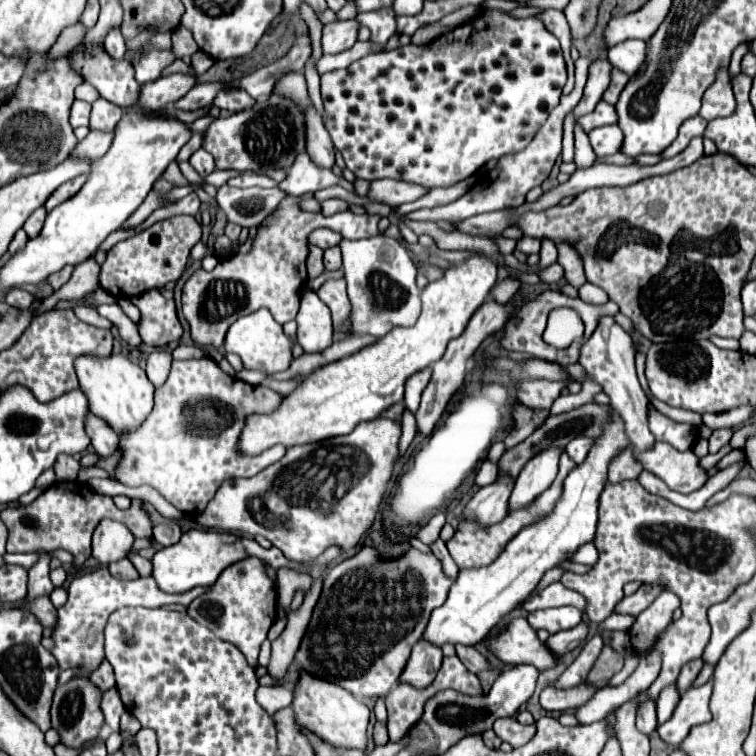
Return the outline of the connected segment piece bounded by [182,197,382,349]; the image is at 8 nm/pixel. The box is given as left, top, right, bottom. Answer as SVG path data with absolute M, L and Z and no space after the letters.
M286 197L278 211L264 219L264 225L258 229L254 247L248 255L232 255L222 259L214 271L198 269L184 285L182 291L182 313L190 323L192 341L200 347L220 347L230 325L260 307L266 307L278 323L292 321L300 307L300 289L302 273L306 271L308 255L308 235L318 227L330 227L338 231L344 239L364 239L378 235L380 215L354 215L352 211L334 213L330 217L322 213L300 211L294 197Z

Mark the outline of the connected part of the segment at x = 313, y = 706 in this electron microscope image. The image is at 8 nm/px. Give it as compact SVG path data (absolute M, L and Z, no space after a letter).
M302 673L294 691L292 707L296 711L298 723L302 723L308 731L312 731L322 741L332 743L334 747L340 749L358 749L366 753L366 745L368 745L366 731L370 723L370 709L346 689Z

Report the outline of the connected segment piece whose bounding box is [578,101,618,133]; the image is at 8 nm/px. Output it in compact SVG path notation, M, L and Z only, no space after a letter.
M600 101L592 113L588 113L588 115L584 115L584 117L578 119L578 125L584 127L586 133L590 133L596 127L614 125L614 123L618 123L616 109L612 105L608 105L608 103L604 103L604 101Z

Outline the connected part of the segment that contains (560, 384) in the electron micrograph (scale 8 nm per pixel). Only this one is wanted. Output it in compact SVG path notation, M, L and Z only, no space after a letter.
M576 379L522 381L516 385L516 395L524 407L528 407L532 411L548 411L552 407L552 403L560 397L562 389L566 389L574 381Z

